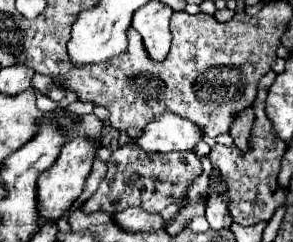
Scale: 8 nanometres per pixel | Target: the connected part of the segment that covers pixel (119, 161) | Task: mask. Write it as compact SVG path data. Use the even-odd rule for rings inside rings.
M130 142L120 146L108 160L108 174L100 188L80 206L84 214L92 212L122 212L130 206L142 206L150 214L160 214L166 206L174 204L196 178L202 174L202 164L196 152L190 154L150 154L138 144Z

